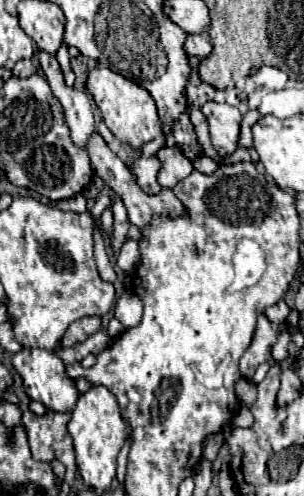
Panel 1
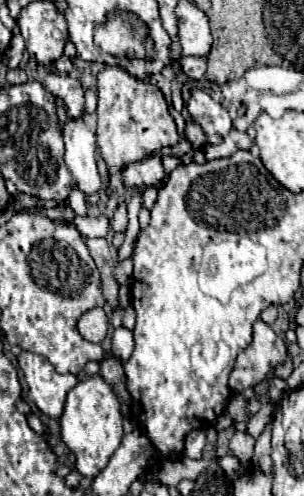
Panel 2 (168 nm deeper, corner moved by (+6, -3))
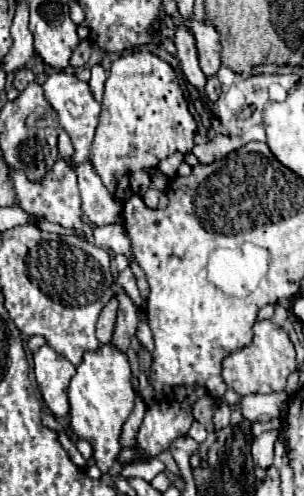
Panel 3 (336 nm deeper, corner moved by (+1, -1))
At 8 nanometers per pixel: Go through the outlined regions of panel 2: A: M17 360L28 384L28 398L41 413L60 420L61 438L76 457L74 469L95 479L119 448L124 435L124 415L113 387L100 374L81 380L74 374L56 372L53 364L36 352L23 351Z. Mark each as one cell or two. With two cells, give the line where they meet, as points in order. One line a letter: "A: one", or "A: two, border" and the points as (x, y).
A: two, border (79, 379), (66, 393), (63, 410), (59, 419)

